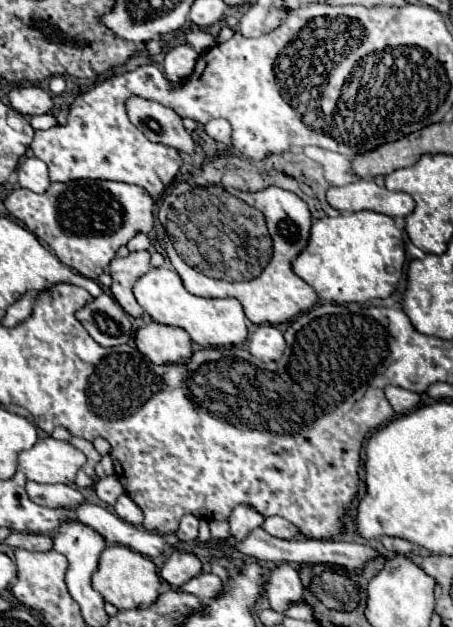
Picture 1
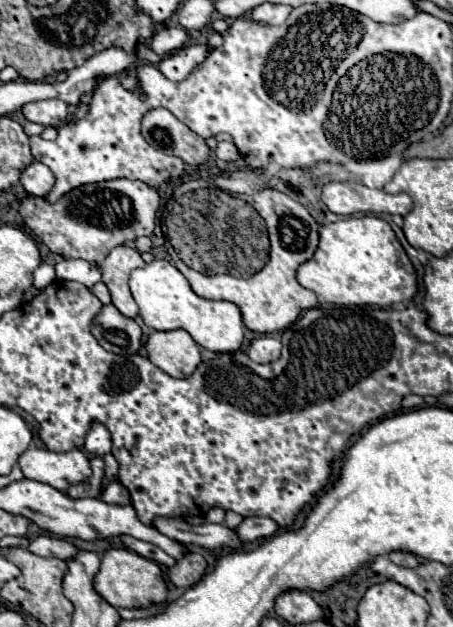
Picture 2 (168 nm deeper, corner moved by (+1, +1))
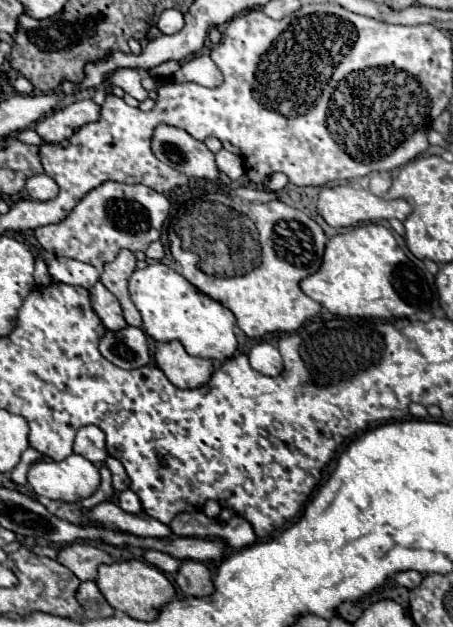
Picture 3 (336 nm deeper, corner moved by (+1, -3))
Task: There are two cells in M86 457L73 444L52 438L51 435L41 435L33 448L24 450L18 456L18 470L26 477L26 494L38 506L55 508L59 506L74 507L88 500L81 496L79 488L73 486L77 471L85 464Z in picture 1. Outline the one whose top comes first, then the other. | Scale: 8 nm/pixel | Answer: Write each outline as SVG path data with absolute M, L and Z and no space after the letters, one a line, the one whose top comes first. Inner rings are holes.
M41 435L33 448L19 453L18 470L25 474L26 481L39 482L39 484L73 485L77 471L83 467L85 461L85 454L73 444L52 438L51 435Z
M26 481L26 494L38 506L55 508L59 506L74 507L88 500L87 496L79 494L81 490L68 484L39 484Z

